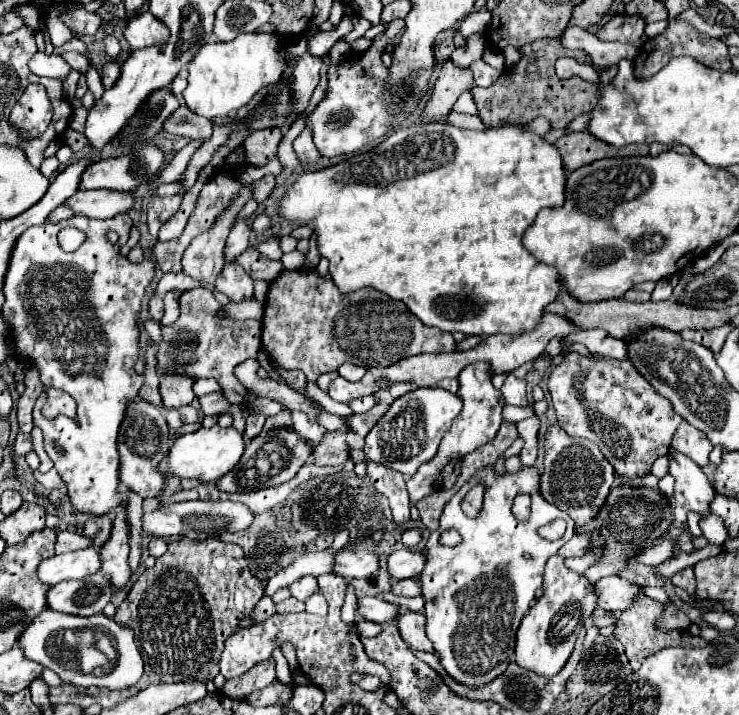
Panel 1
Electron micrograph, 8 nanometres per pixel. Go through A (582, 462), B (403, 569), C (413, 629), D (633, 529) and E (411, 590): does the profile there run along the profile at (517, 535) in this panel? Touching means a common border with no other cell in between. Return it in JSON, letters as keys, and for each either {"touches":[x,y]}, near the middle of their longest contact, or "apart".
{"A":{"touches":[556,505]},"B":{"touches":[424,565]},"C":{"touches":[426,633]},"D":"apart","E":{"touches":[421,585]}}

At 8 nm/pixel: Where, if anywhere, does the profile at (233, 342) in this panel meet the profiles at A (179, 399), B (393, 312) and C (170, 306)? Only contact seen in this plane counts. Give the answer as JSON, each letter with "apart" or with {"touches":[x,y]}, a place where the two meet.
{"A":{"touches":[180,373]},"B":{"touches":[260,340]},"C":{"touches":[177,318]}}

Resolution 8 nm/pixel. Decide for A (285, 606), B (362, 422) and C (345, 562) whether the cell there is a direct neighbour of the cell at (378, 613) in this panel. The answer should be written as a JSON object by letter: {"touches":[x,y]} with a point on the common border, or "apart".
{"A":"apart","B":"apart","C":"apart"}

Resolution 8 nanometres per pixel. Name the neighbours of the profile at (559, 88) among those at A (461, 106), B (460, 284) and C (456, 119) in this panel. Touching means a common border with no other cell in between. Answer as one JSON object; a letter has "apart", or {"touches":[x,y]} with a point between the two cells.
{"A":{"touches":[473,101]},"B":{"touches":[507,121]},"C":{"touches":[481,120]}}

